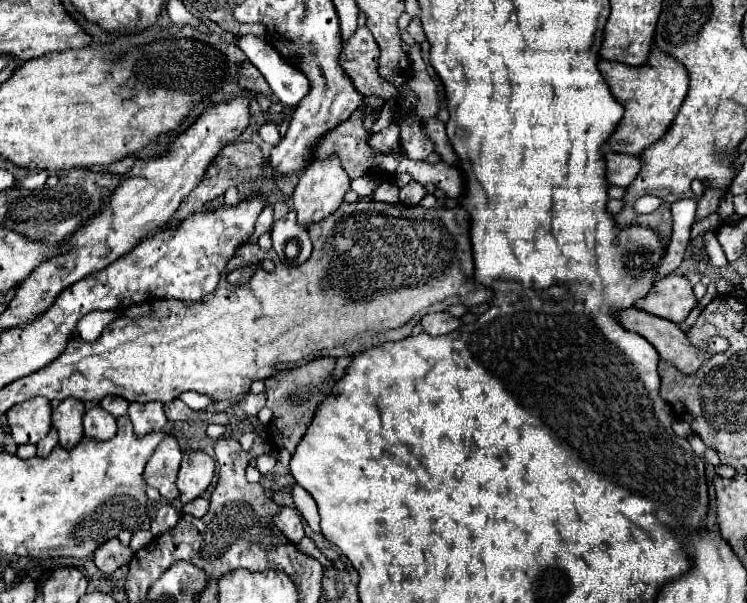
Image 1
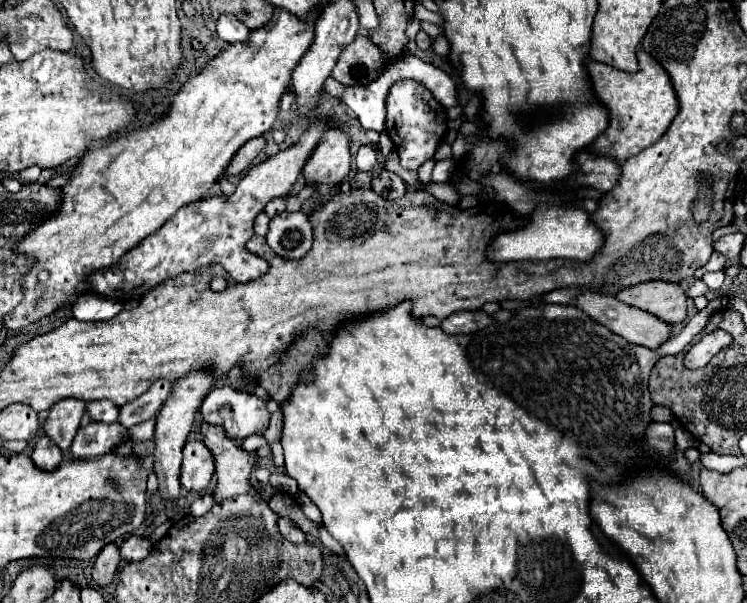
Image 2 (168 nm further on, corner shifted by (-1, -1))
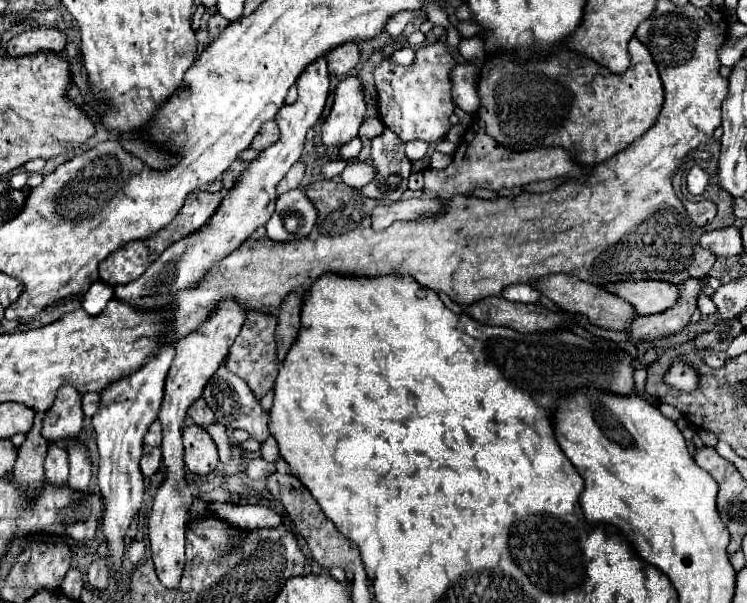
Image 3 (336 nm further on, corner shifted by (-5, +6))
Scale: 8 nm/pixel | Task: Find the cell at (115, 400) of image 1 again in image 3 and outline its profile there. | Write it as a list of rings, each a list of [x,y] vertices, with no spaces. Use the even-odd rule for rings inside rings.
[[[88,392],[82,396],[82,410],[84,410],[84,416],[94,416],[100,408],[100,394],[98,392]]]

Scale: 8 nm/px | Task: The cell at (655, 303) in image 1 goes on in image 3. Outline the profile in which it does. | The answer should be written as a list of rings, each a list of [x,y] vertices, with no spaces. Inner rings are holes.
[[[626,280],[626,282],[616,282],[606,286],[610,292],[618,294],[620,298],[628,300],[630,304],[636,306],[638,314],[660,314],[672,308],[678,298],[678,286],[662,280]]]

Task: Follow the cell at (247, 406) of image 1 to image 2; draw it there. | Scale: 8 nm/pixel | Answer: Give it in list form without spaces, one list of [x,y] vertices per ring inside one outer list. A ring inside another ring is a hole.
[[[214,387],[202,407],[202,419],[206,423],[224,425],[224,431],[230,439],[240,441],[248,435],[262,435],[268,429],[270,413],[266,403],[258,399],[254,393],[244,393],[232,387]]]

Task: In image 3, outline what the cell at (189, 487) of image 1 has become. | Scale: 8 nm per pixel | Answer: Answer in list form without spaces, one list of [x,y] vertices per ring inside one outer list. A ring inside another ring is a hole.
[[[188,426],[182,432],[184,462],[192,474],[206,476],[218,464],[218,450],[214,440],[200,426]]]

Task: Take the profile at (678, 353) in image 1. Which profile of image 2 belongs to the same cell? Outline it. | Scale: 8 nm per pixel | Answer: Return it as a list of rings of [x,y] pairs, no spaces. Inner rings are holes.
[[[584,291],[576,297],[576,303],[574,303],[578,309],[582,309],[588,317],[592,317],[596,323],[608,327],[612,333],[624,337],[628,343],[634,343],[634,345],[644,345],[644,347],[650,347],[650,349],[656,349],[660,347],[660,343],[668,341],[670,339],[670,331],[672,331],[672,325],[656,319],[654,315],[650,315],[648,311],[642,311],[638,307],[630,307],[622,301],[616,301],[616,297],[612,295],[600,295],[600,293],[592,293],[592,291]]]

